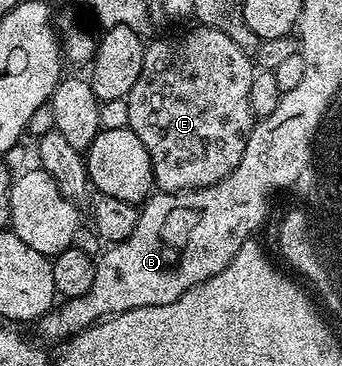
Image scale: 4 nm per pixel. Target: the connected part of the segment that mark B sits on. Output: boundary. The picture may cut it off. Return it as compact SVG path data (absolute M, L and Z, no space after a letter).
M293 87L293 91L289 91L283 95L283 98L277 103L277 107L273 110L273 115L268 117L258 118L251 126L251 133L247 136L247 142L245 143L245 151L241 155L241 163L237 163L237 167L233 167L233 171L229 175L225 175L225 179L221 179L215 185L210 185L204 189L197 189L194 191L184 191L181 193L164 193L162 191L152 192L151 196L146 201L142 202L139 209L139 218L137 219L137 227L133 227L133 235L126 237L124 241L118 243L111 243L106 246L107 250L104 251L100 257L94 258L95 262L95 278L93 279L93 287L89 287L89 291L85 291L83 297L73 297L64 300L58 307L52 308L51 312L45 314L44 317L39 318L37 322L37 328L39 333L44 337L42 340L47 341L60 341L60 343L66 342L72 335L80 333L81 330L87 329L90 325L97 325L100 321L116 314L124 313L130 309L136 309L137 307L149 307L150 305L168 305L177 300L186 289L190 289L193 285L198 285L201 281L209 280L213 275L217 275L230 261L235 258L237 251L245 242L252 240L256 236L255 232L259 229L259 224L262 223L266 217L269 217L269 212L264 206L265 191L271 189L271 181L275 185L275 171L279 171L277 167L277 153L281 151L285 157L287 155L307 155L308 138L311 137L312 129L314 129L317 119L309 119L309 93L305 93L305 89L296 89Z

